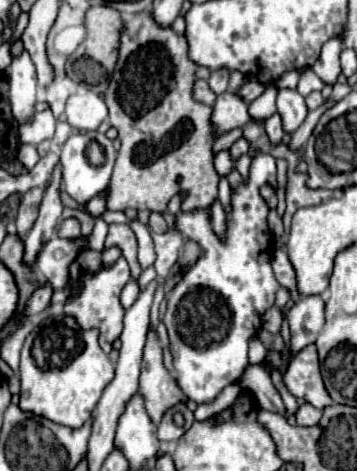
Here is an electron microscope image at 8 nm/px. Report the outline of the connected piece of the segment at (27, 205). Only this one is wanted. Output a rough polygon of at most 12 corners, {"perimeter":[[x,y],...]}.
{"perimeter":[[44,187],[24,193],[18,217],[16,235],[24,239],[38,217]]}

